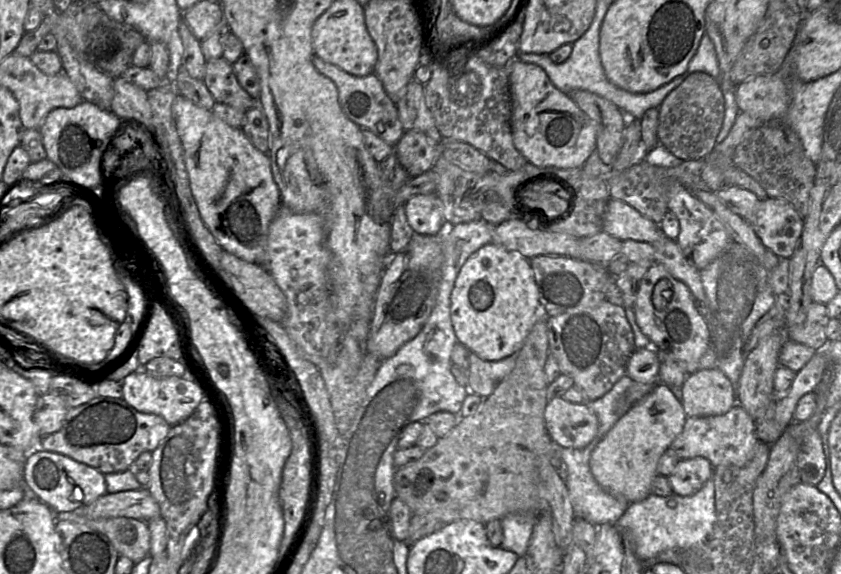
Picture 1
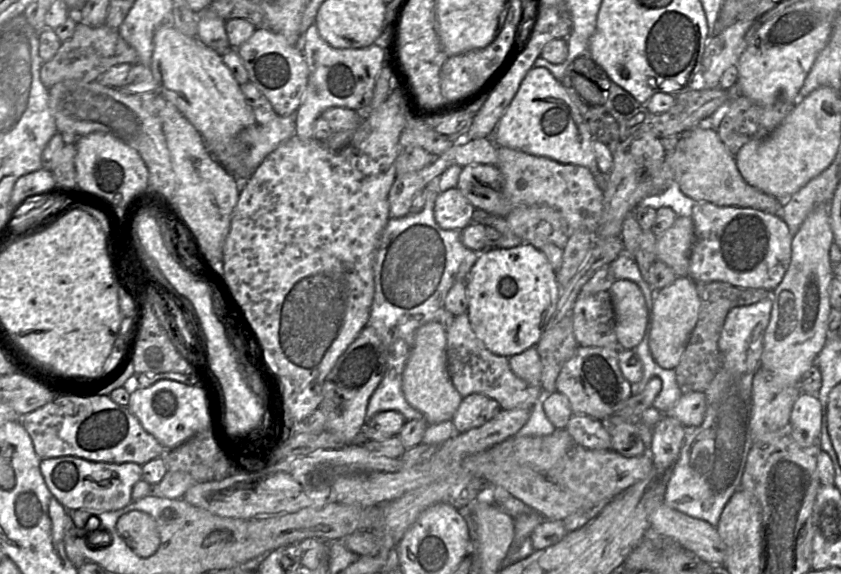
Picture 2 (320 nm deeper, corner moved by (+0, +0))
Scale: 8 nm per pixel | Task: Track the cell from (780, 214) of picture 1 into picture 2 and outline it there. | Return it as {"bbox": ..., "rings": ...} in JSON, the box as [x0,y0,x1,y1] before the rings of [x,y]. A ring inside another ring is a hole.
{"bbox":[665,125,785,216],"rings":[[[697,125],[682,133],[674,151],[666,154],[665,159],[673,170],[680,191],[698,203],[749,207],[780,216],[785,200],[767,195],[744,180],[737,168],[735,156],[728,151],[715,129]]]}

